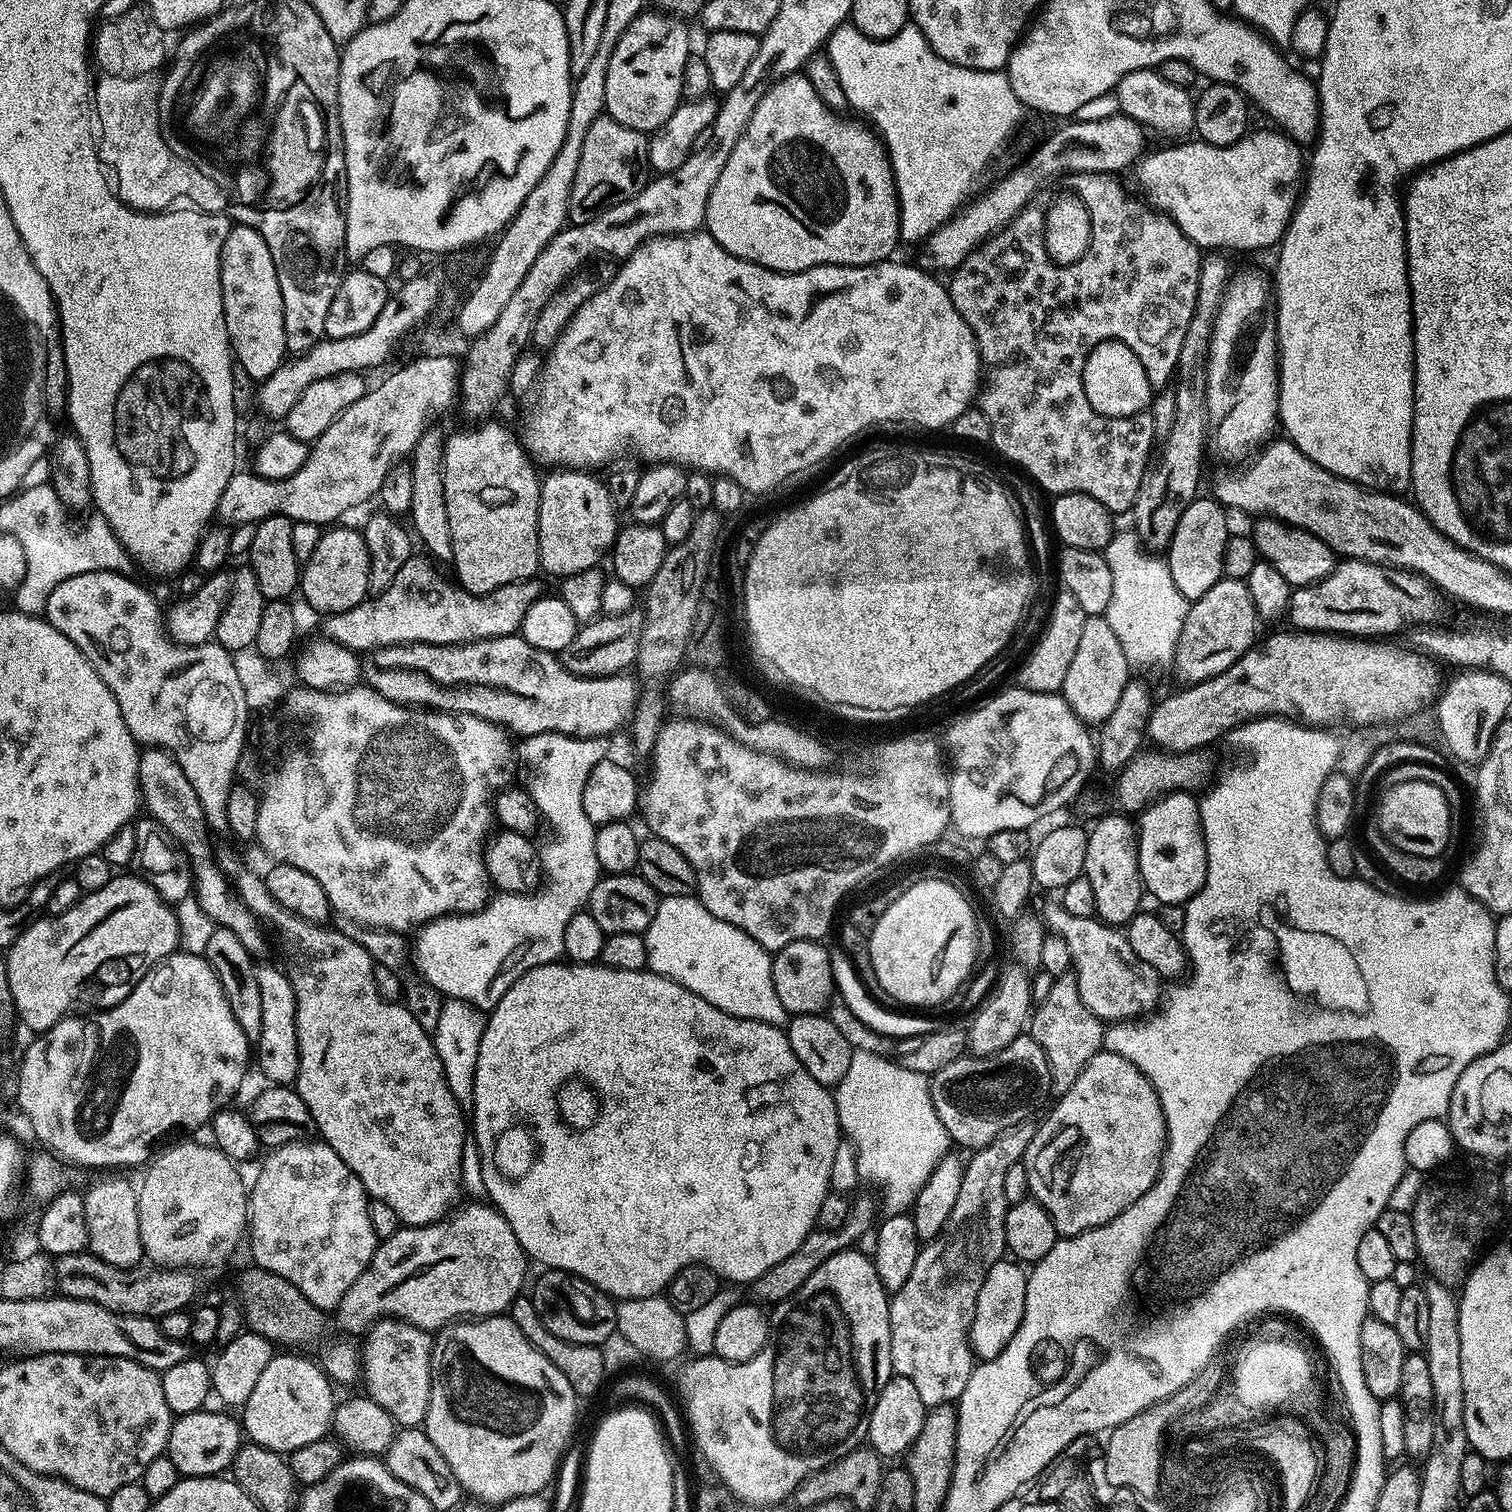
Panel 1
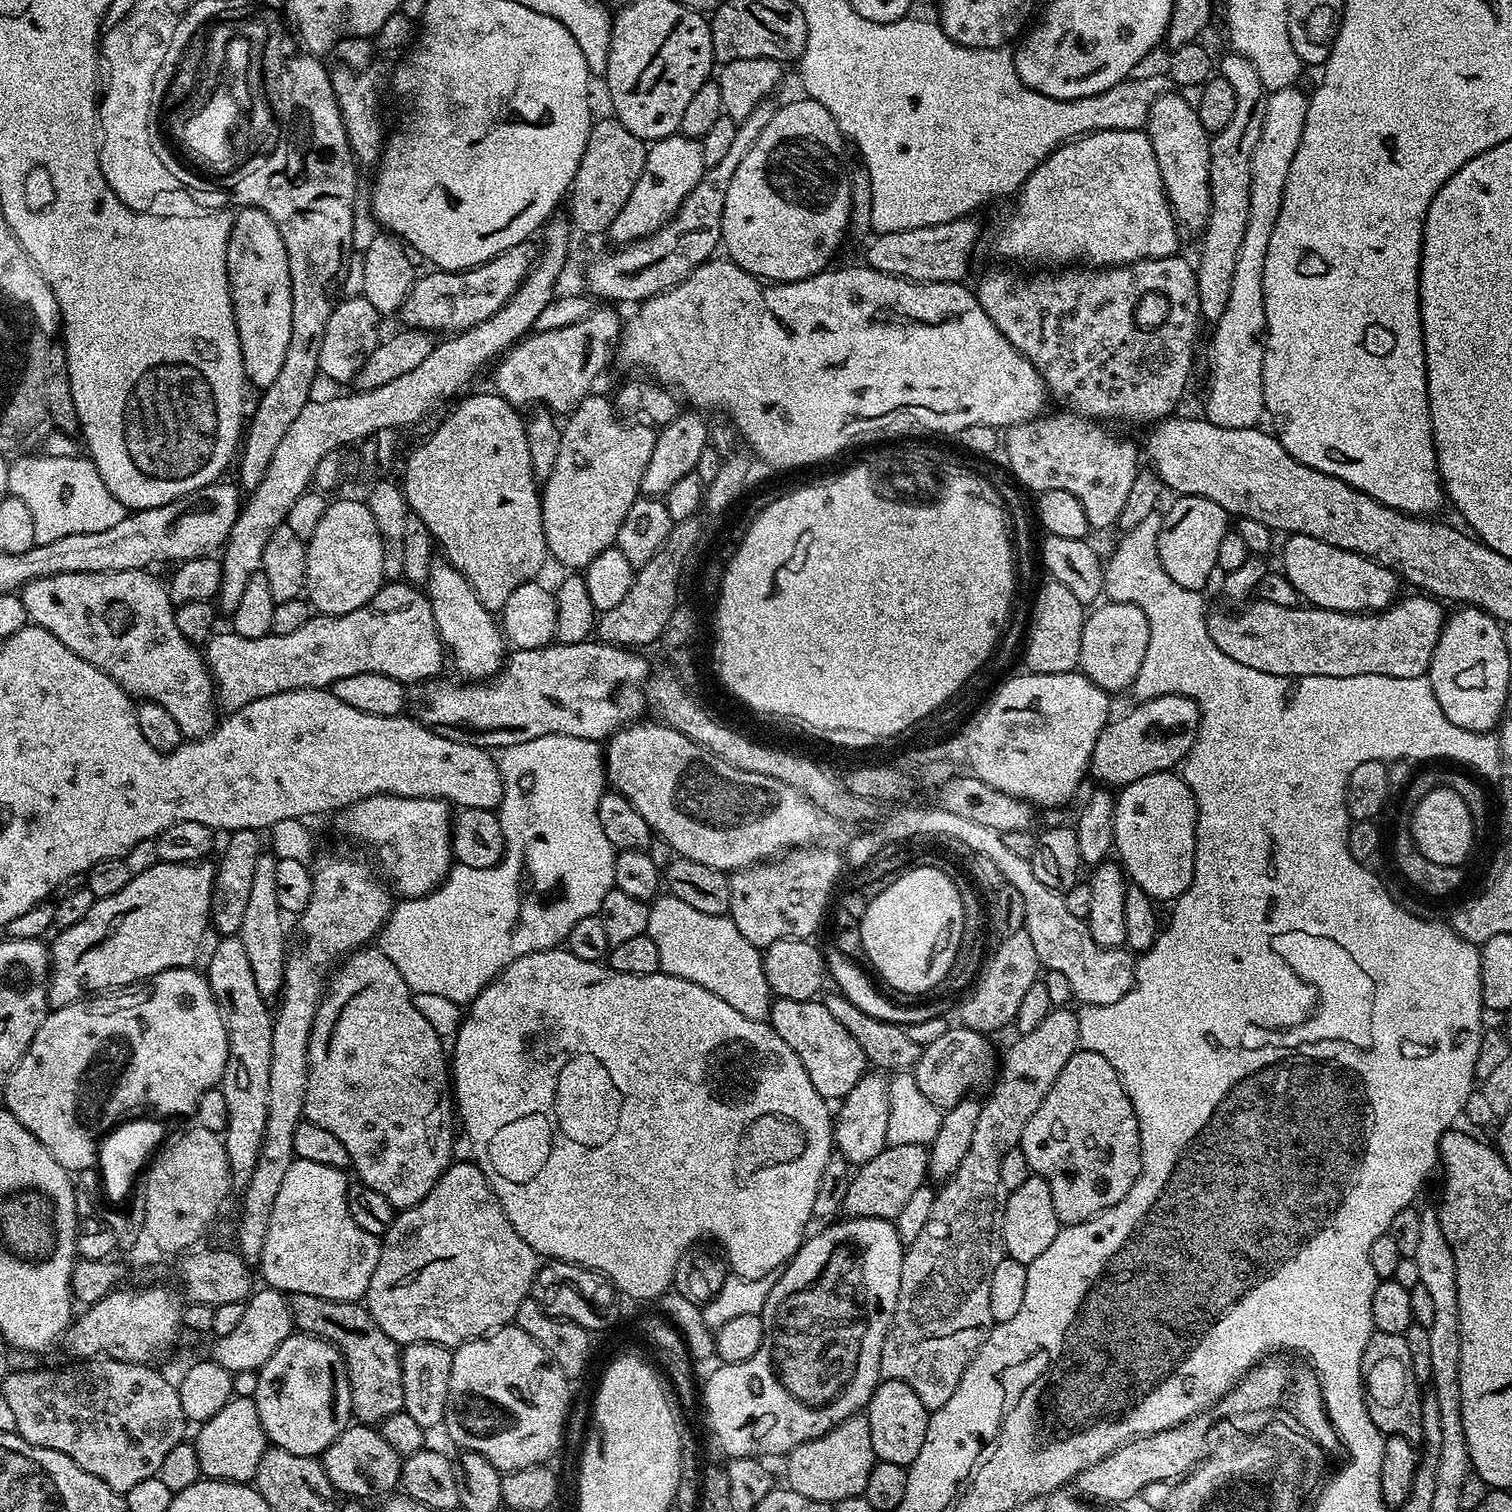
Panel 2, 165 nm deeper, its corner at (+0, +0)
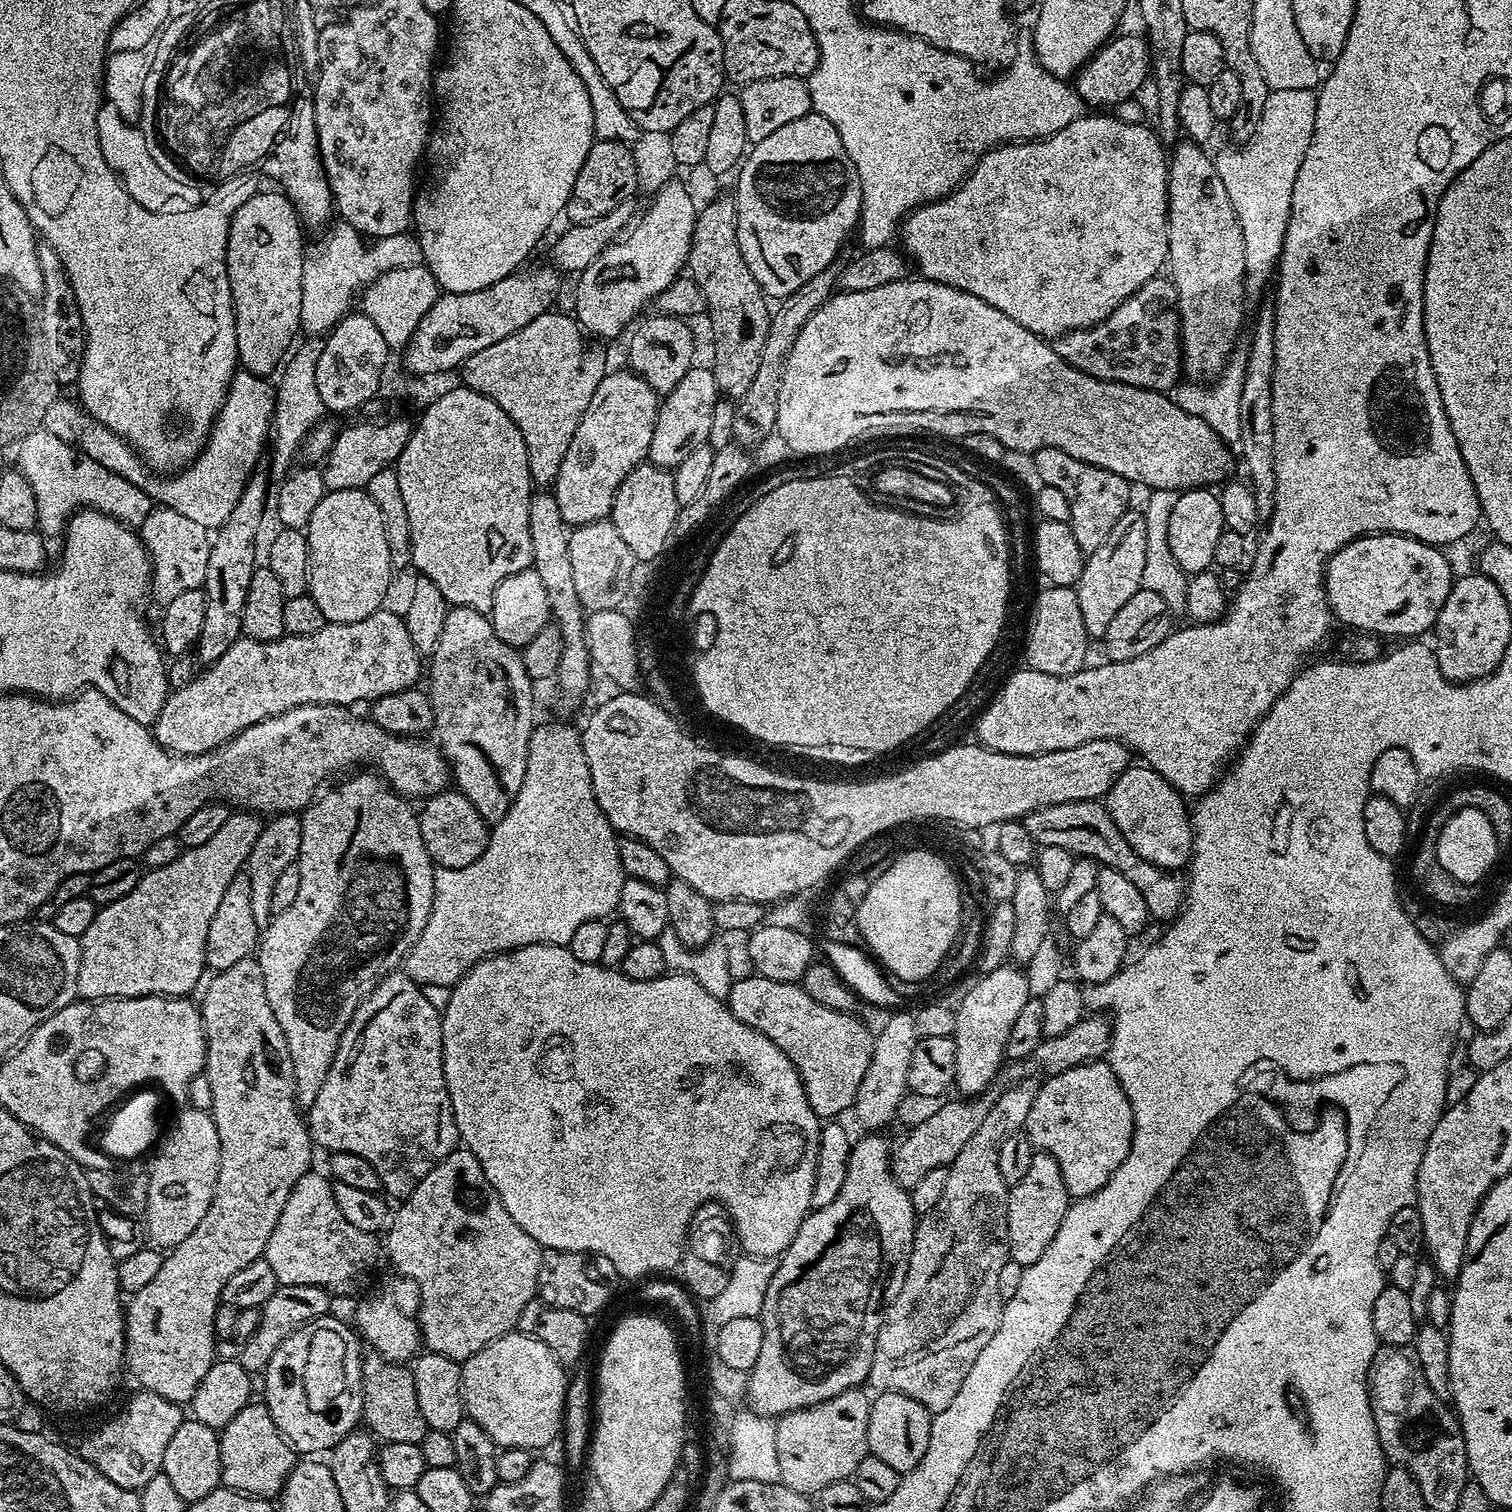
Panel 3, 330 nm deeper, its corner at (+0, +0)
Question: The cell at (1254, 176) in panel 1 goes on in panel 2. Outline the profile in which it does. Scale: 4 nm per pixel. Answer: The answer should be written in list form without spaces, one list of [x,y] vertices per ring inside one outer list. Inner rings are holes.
[[[1102,129],[1090,132],[1077,139],[1069,140],[1052,152],[1028,175],[1015,197],[1016,205],[1012,208],[1012,217],[1004,224],[1004,229],[996,236],[996,252],[1000,256],[1009,256],[1012,260],[1072,260],[1075,256],[1089,256],[1096,266],[1115,266],[1132,264],[1136,260],[1152,260],[1155,256],[1171,256],[1177,251],[1180,240],[1176,237],[1178,225],[1172,214],[1172,205],[1164,192],[1162,174],[1158,170],[1158,158],[1154,154],[1154,146],[1150,142],[1147,131],[1134,129]]]

